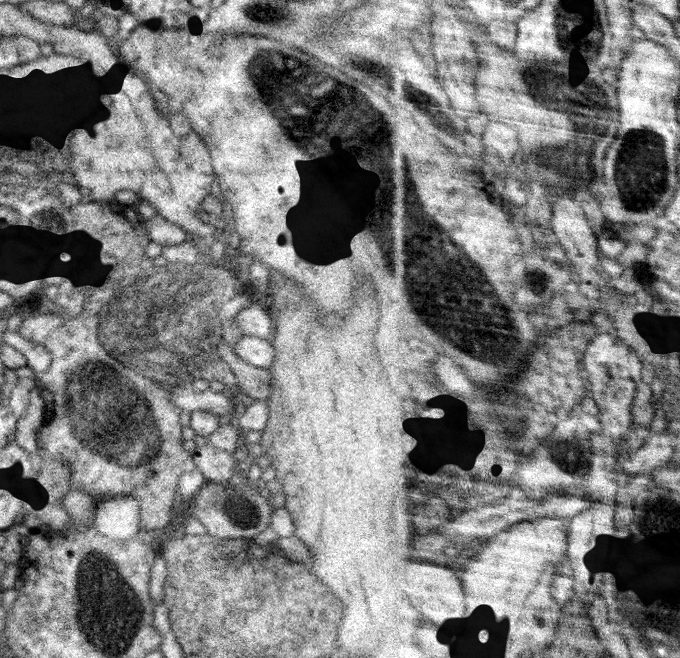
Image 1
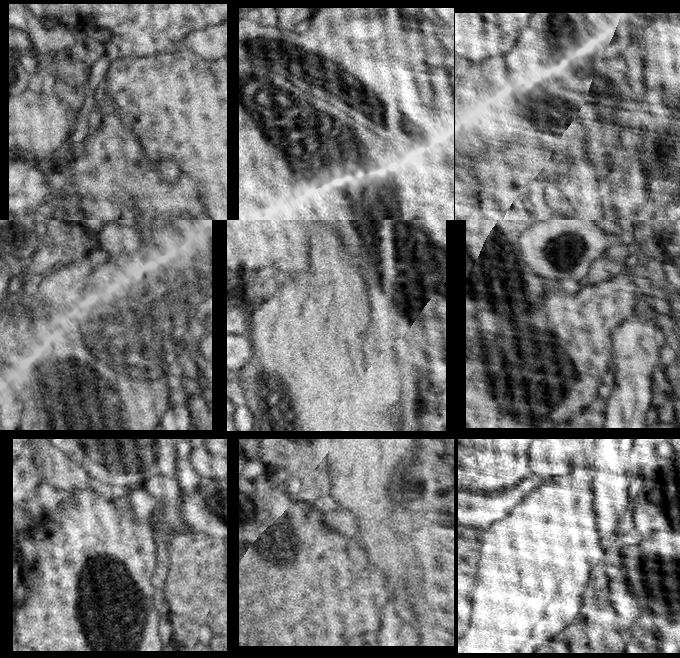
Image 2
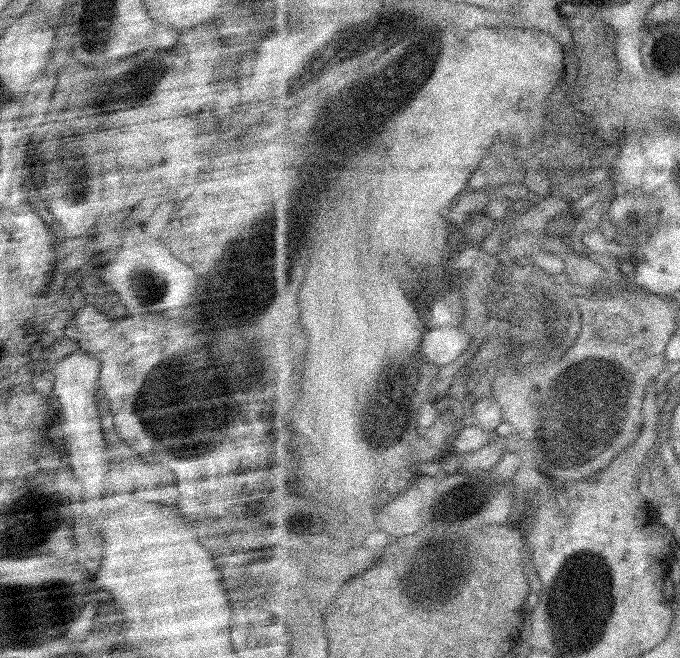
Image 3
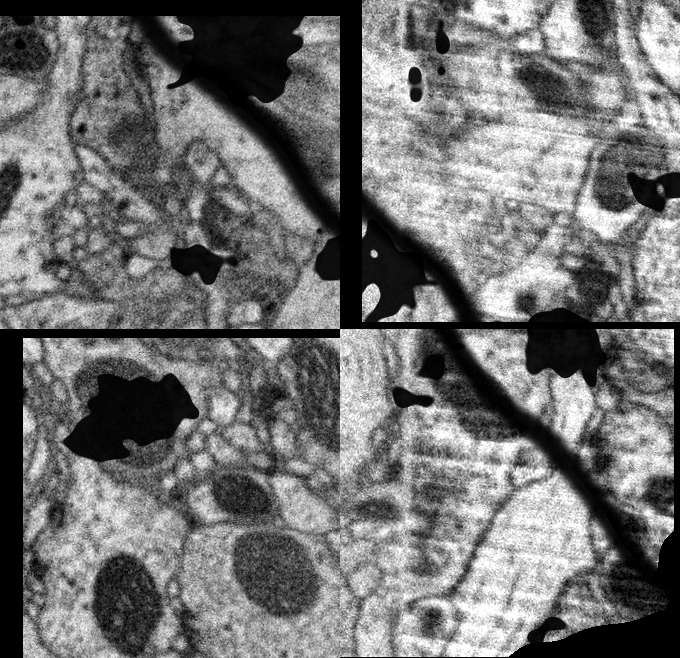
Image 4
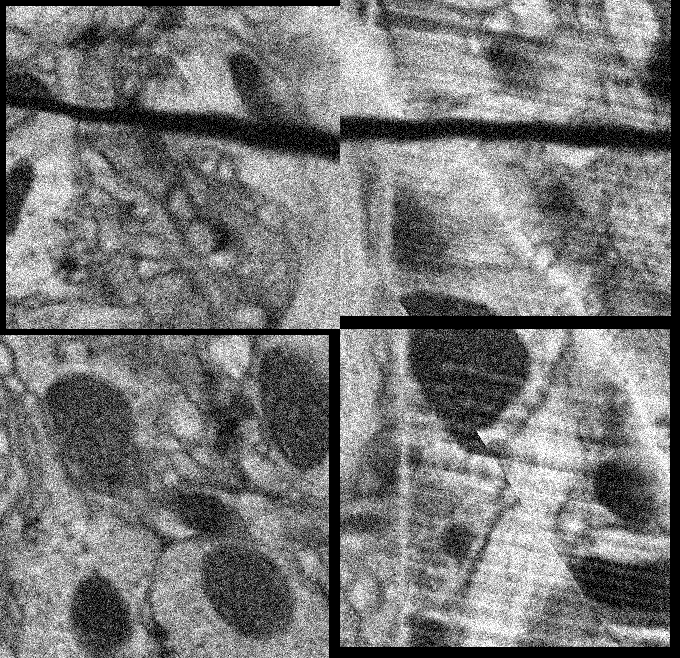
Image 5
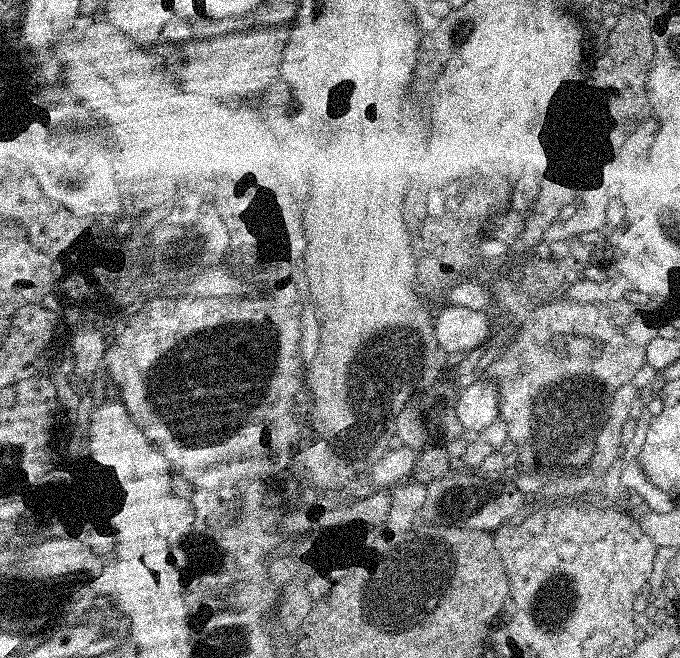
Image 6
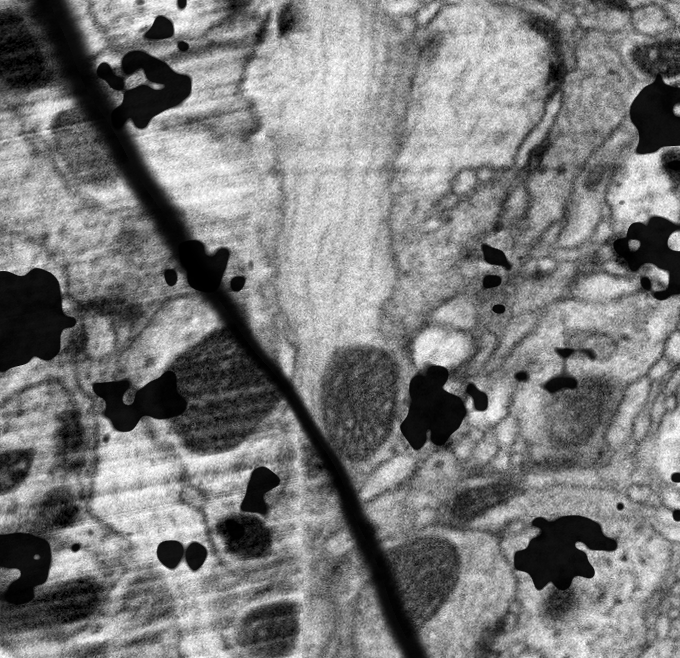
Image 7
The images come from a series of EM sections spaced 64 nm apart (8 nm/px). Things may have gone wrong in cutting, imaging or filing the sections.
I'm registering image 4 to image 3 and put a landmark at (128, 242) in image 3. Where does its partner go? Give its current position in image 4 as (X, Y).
(557, 249)

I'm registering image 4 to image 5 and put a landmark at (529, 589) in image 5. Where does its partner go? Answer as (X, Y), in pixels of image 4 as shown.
(533, 571)

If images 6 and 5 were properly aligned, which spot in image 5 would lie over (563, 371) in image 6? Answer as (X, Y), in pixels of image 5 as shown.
(93, 376)

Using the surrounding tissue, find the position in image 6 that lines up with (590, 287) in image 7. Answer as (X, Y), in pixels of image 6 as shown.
(572, 292)

